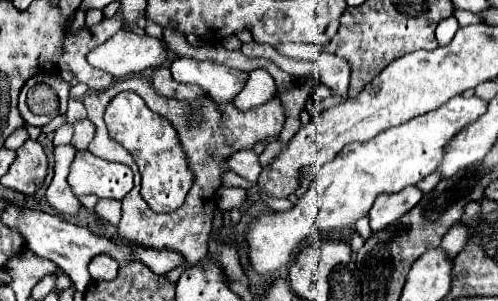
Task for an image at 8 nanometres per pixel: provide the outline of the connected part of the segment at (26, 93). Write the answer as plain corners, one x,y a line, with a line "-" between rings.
37,73
19,93
19,113
27,125
43,127
67,111
69,83
53,73

